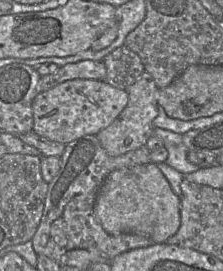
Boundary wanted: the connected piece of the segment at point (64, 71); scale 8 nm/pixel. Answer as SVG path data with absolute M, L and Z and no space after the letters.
M83 60L58 67L57 71L40 78L37 92L47 91L58 84L73 79L105 80L106 67L103 62Z

